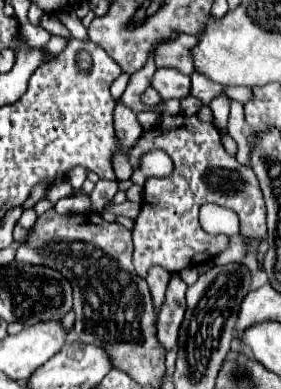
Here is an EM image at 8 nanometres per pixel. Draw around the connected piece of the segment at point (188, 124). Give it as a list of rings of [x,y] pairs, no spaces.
[[[161,114],[155,130],[139,136],[139,142],[125,150],[131,168],[139,168],[143,154],[163,150],[173,160],[173,172],[167,178],[147,178],[143,188],[143,208],[133,228],[133,266],[145,278],[151,266],[161,266],[169,272],[181,272],[187,266],[209,262],[227,246],[227,236],[211,236],[199,224],[199,208],[205,202],[215,202],[235,210],[241,220],[241,232],[249,238],[265,238],[265,202],[251,168],[241,166],[231,158],[213,124],[201,122],[197,116]]]

